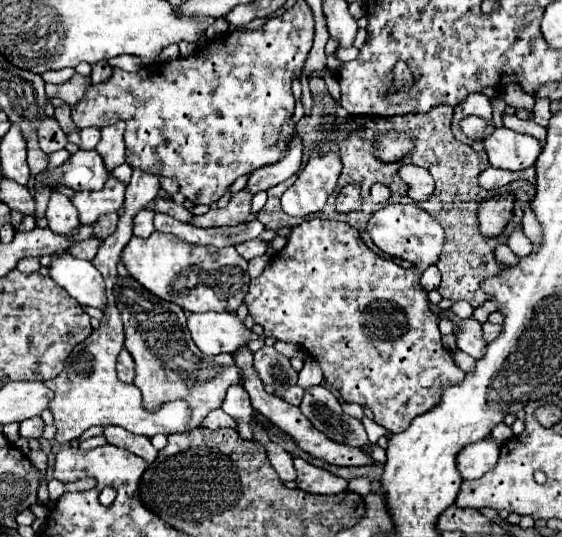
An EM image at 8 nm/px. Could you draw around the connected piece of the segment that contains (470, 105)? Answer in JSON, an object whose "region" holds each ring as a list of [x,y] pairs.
{"region":[[[470,94],[470,98],[466,98],[464,102],[460,102],[456,108],[454,108],[454,122],[452,122],[452,128],[454,128],[454,134],[460,142],[464,144],[472,144],[470,138],[466,138],[462,132],[460,132],[460,120],[466,118],[466,116],[480,116],[486,120],[486,128],[484,128],[484,134],[492,134],[494,130],[494,124],[490,122],[492,120],[492,106],[490,106],[490,98],[484,96],[484,94]]]}

